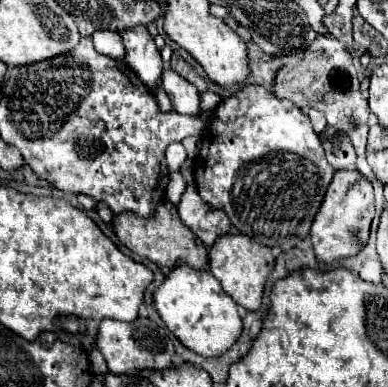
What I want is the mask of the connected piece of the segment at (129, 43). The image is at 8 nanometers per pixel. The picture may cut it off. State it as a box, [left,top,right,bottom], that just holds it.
[120,25,162,87]

